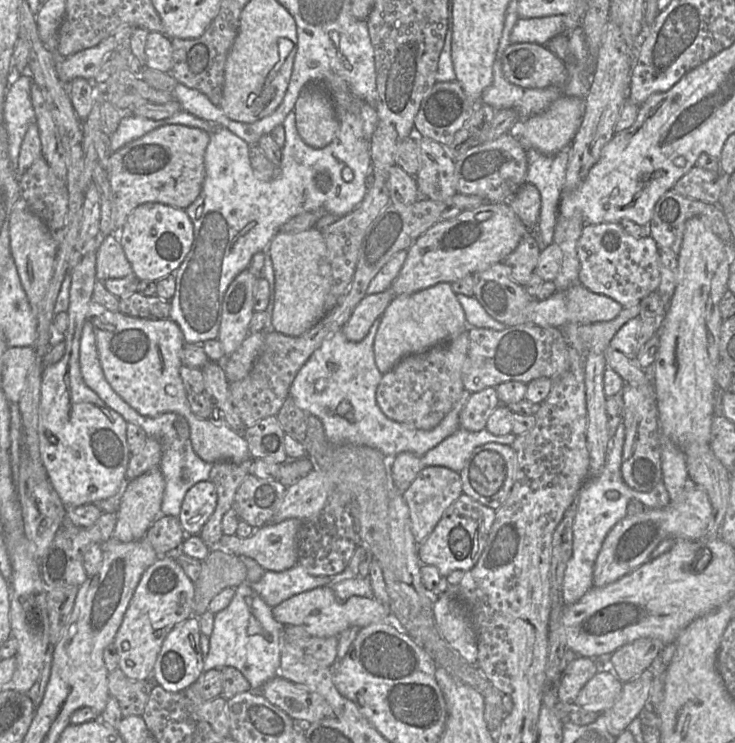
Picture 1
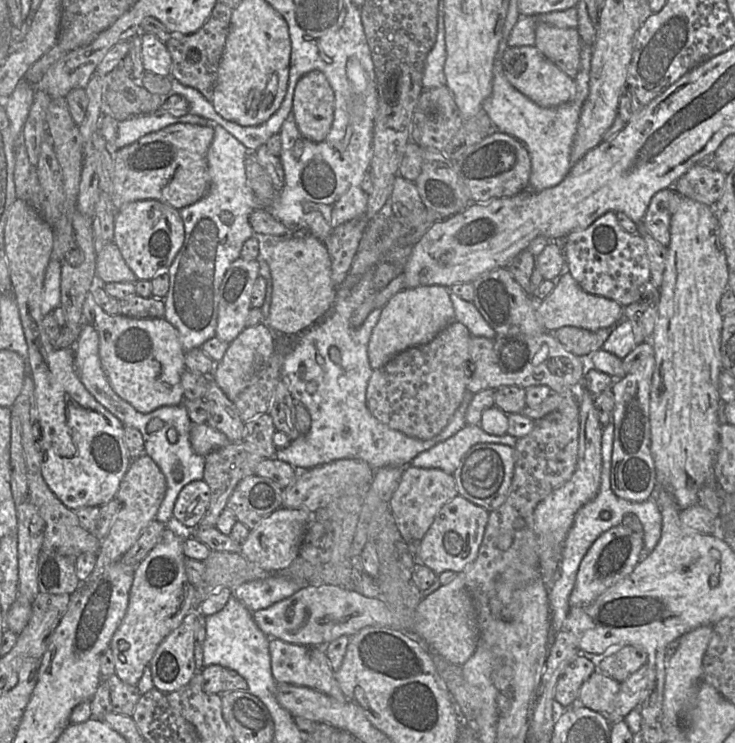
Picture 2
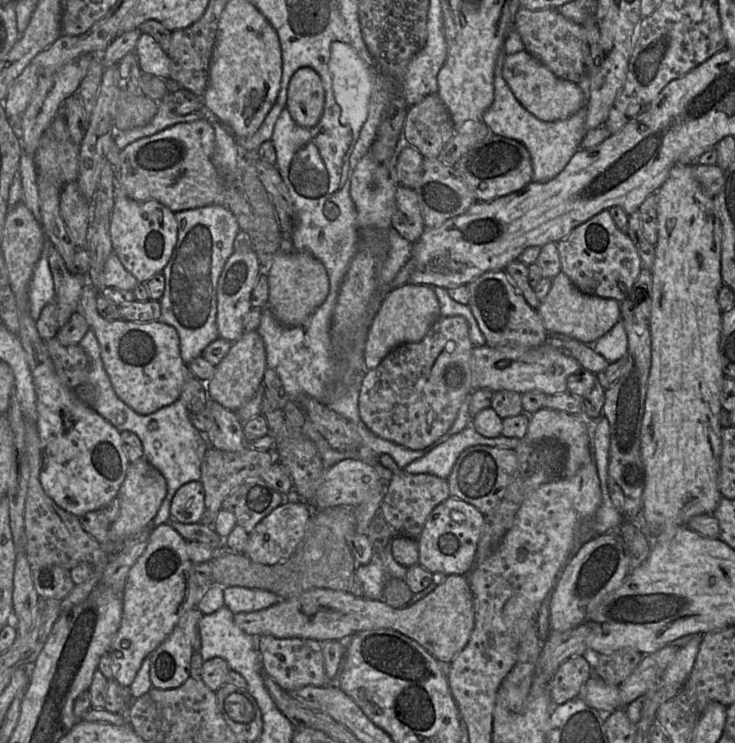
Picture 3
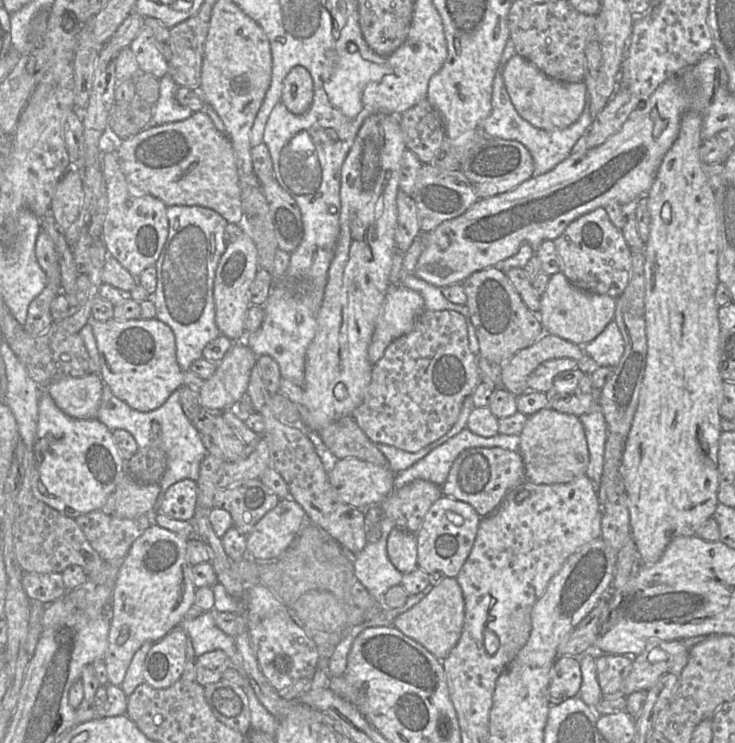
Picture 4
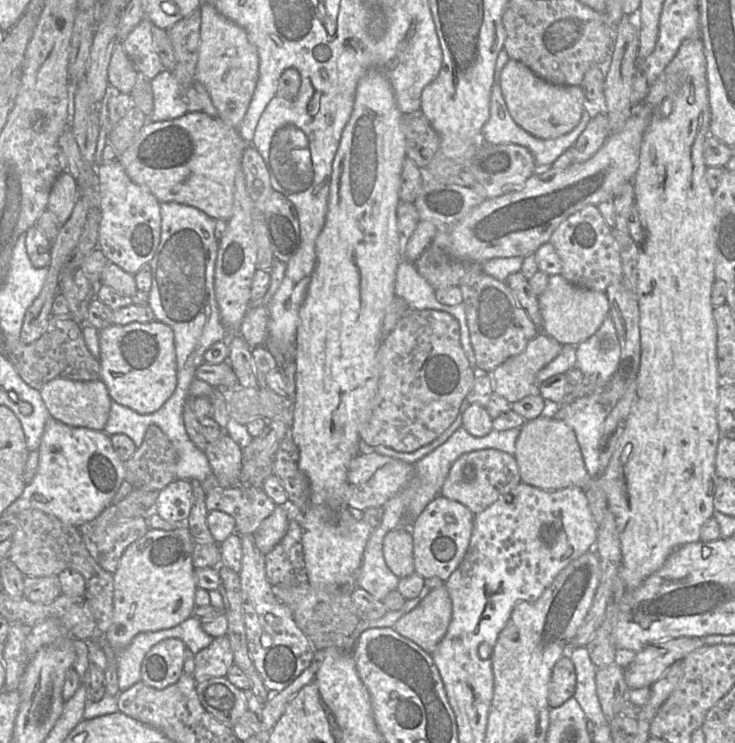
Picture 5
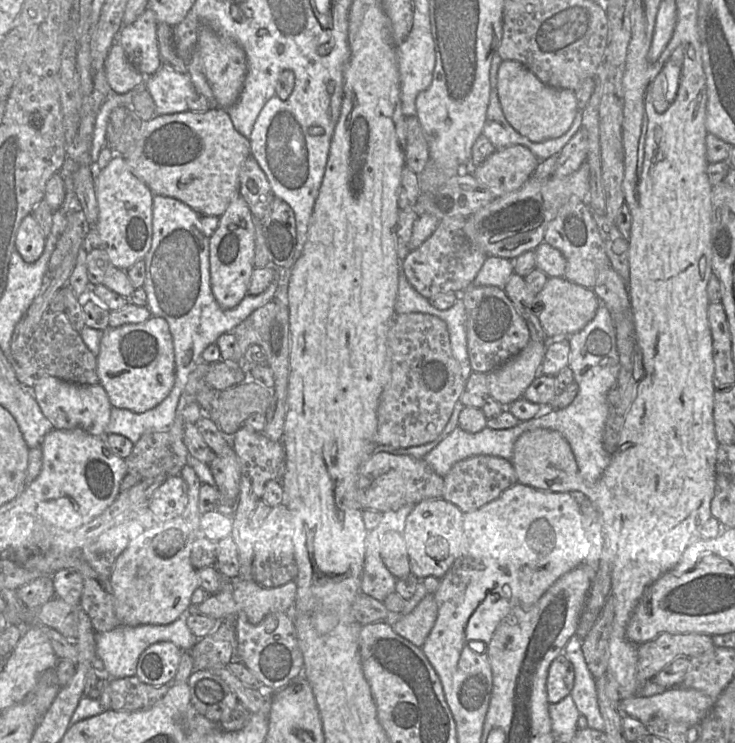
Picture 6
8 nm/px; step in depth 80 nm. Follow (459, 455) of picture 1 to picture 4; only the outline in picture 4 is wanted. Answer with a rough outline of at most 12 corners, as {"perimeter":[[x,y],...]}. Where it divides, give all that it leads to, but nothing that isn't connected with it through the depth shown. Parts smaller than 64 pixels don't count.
{"perimeter":[[464,428],[409,468],[394,489],[415,480],[442,487],[453,462],[473,447],[516,451],[518,435],[482,437]]}

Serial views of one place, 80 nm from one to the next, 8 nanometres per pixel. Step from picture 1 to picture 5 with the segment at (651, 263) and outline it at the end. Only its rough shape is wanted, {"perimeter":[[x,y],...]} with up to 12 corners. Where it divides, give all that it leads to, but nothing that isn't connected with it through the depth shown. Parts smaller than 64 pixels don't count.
{"perimeter":[[597,206],[552,233],[570,283],[605,292],[620,252]]}

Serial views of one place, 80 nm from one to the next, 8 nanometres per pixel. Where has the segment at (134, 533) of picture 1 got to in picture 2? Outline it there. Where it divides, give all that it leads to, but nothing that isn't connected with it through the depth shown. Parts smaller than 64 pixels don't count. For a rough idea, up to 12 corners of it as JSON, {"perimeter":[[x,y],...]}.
{"perimeter":[[146,454],[130,462],[101,541],[94,581],[155,519],[166,479]]}

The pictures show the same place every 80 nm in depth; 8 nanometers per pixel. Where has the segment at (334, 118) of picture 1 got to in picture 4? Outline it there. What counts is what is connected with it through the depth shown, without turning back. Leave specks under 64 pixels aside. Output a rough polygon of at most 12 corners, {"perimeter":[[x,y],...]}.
{"perimeter":[[302,66],[283,80],[282,103],[296,115],[313,101],[313,79]]}

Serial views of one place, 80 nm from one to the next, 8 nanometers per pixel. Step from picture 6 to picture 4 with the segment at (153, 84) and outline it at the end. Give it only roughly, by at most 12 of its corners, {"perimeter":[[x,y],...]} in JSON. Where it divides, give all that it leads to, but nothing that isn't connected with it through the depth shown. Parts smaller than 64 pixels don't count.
{"perimeter":[[169,74],[144,129],[183,121],[193,114],[177,102],[179,86]]}

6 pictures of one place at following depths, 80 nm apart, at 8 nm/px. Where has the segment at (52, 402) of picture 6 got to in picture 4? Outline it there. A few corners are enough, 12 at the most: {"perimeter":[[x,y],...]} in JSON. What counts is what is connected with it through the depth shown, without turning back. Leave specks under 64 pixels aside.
{"perimeter":[[98,374],[46,388],[75,419],[96,418],[104,382]]}

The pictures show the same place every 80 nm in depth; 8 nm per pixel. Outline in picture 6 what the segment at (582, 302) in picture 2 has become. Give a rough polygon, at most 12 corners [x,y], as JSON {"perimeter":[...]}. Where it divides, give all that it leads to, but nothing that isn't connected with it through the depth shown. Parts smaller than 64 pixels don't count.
{"perimeter":[[548,277],[536,294],[548,339],[582,330],[601,303],[592,288]]}

